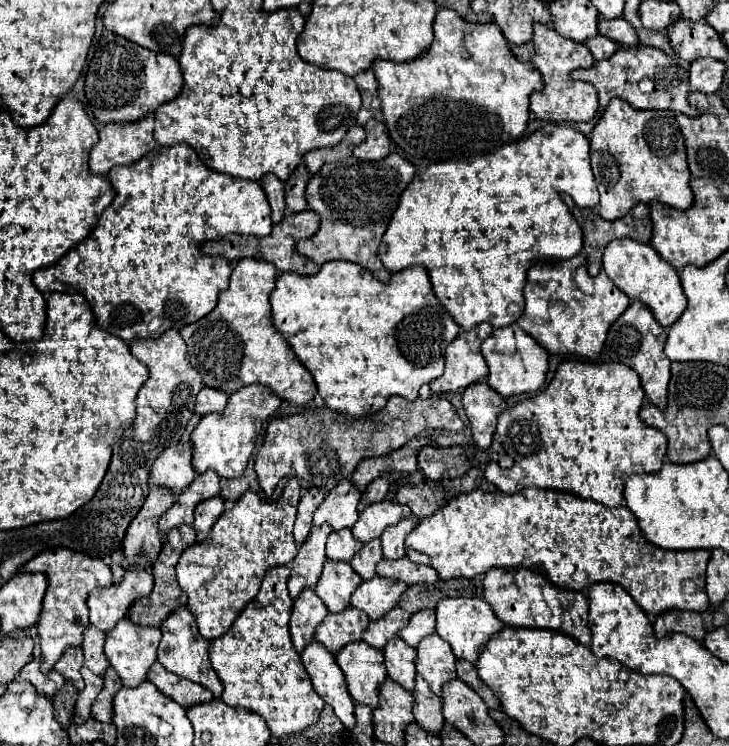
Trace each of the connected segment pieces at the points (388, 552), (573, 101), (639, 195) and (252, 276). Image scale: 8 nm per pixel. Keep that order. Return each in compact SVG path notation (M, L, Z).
M408 517L408 519L402 519L398 525L392 525L390 529L386 529L386 533L382 533L380 539L384 547L384 559L402 559L406 555L404 539L418 525L418 521L420 519L416 517Z
M534 23L534 35L528 43L516 47L512 45L512 53L520 61L530 61L534 63L542 77L544 77L544 89L538 93L532 93L530 97L530 111L544 121L554 121L554 123L578 123L578 121L592 121L598 113L598 95L594 85L584 83L584 81L574 81L570 73L578 67L590 67L594 65L594 57L590 49L586 49L584 43L576 43L572 39L562 37L556 33L550 25Z
M622 99L610 101L608 109L596 123L590 139L592 171L600 191L600 215L606 221L624 217L638 203L664 203L674 209L690 209L694 203L690 191L690 171L686 163L684 137L676 125L674 111L638 111Z
M240 259L232 271L230 287L220 293L214 311L182 327L180 335L188 345L190 363L202 375L204 385L232 395L246 385L260 383L292 405L306 405L316 395L316 383L272 323L270 293L276 287L276 275L278 269L266 261Z

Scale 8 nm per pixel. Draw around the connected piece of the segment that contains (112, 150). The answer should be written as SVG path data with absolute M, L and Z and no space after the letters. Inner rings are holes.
M154 113L130 125L106 125L100 129L100 141L90 153L90 169L96 175L108 175L116 165L130 165L156 147Z

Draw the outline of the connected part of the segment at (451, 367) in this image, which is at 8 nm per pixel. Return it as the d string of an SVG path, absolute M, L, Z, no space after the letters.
M488 323L478 325L472 331L462 331L446 349L444 375L430 383L432 393L442 395L450 391L466 389L472 383L486 379L486 361L480 353L480 345L490 337L492 327Z

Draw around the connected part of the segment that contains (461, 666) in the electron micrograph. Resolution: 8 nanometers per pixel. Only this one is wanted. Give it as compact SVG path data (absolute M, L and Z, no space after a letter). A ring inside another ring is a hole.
M460 659L460 661L456 661L456 671L458 671L458 679L462 679L466 685L474 687L476 693L490 693L490 689L478 679L478 675L476 675L476 667L474 667L472 663Z

